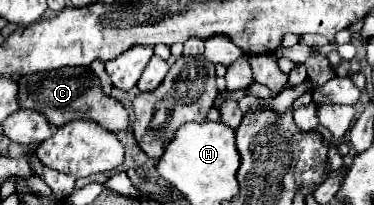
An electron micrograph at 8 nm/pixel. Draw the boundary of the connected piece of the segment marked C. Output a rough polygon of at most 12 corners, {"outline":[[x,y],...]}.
{"outline":[[90,69],[22,75],[22,109],[60,127],[92,119],[108,131],[128,125],[120,101]]}

